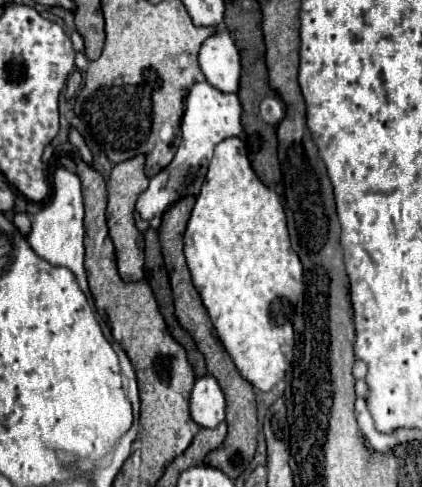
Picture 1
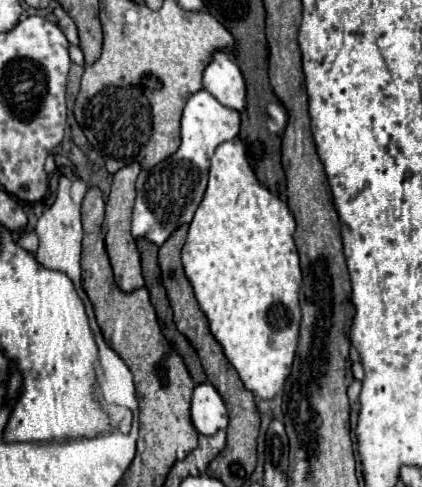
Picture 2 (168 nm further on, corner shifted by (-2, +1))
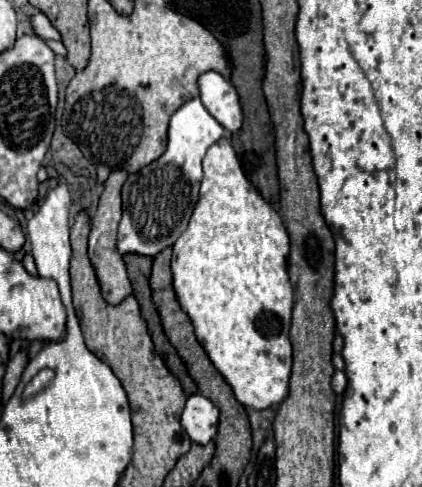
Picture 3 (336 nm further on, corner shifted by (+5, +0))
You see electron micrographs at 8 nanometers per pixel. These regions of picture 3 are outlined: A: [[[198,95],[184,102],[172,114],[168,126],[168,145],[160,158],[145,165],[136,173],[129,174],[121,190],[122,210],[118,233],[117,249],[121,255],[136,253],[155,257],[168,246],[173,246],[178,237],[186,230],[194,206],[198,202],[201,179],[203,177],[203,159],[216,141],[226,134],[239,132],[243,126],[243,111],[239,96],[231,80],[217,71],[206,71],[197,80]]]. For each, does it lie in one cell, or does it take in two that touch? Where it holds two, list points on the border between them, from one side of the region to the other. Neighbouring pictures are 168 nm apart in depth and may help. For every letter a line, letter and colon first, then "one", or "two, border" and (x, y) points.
A: two, border (198, 95), (203, 106), (227, 133)

